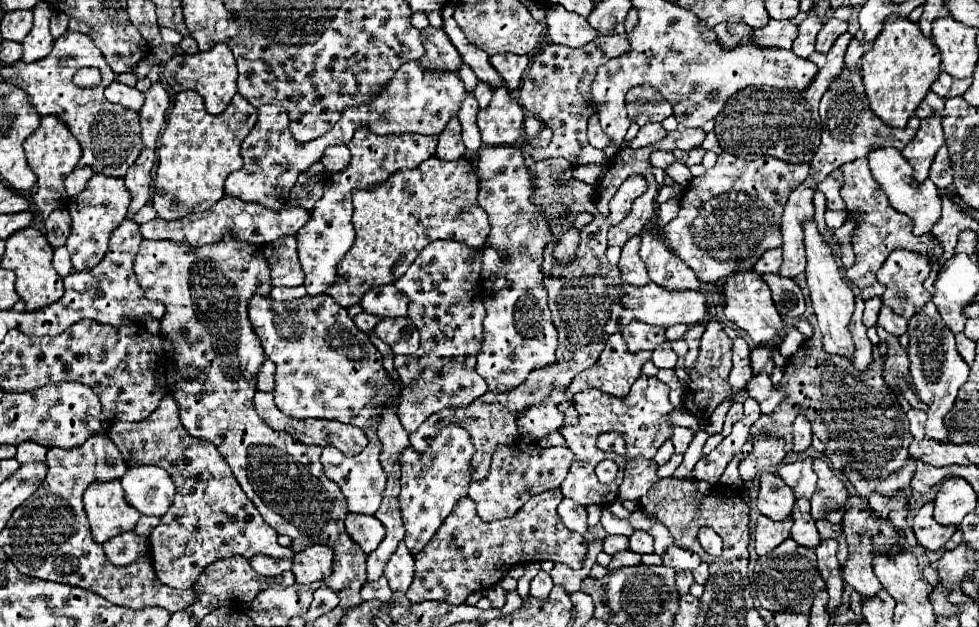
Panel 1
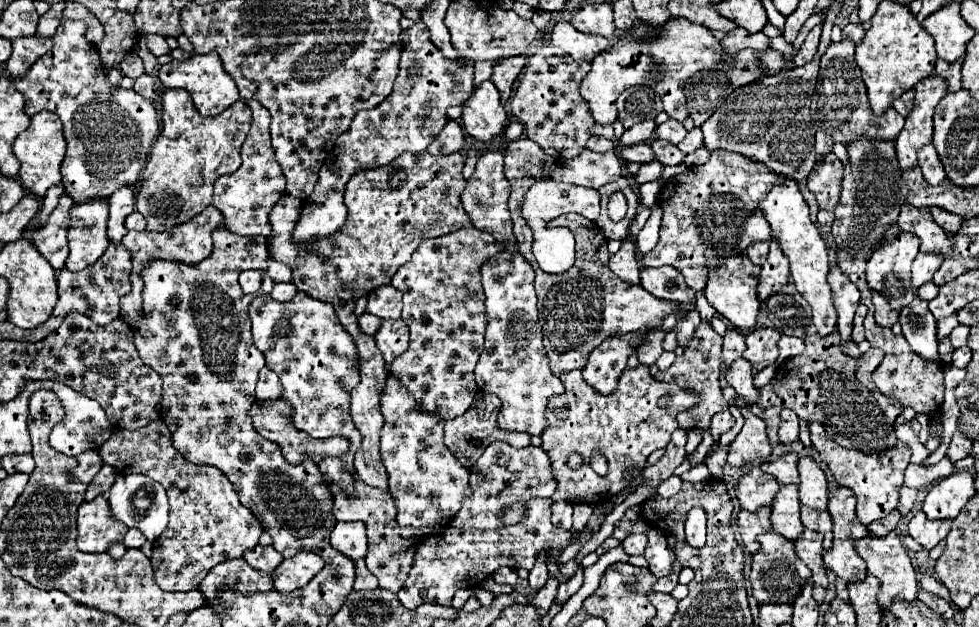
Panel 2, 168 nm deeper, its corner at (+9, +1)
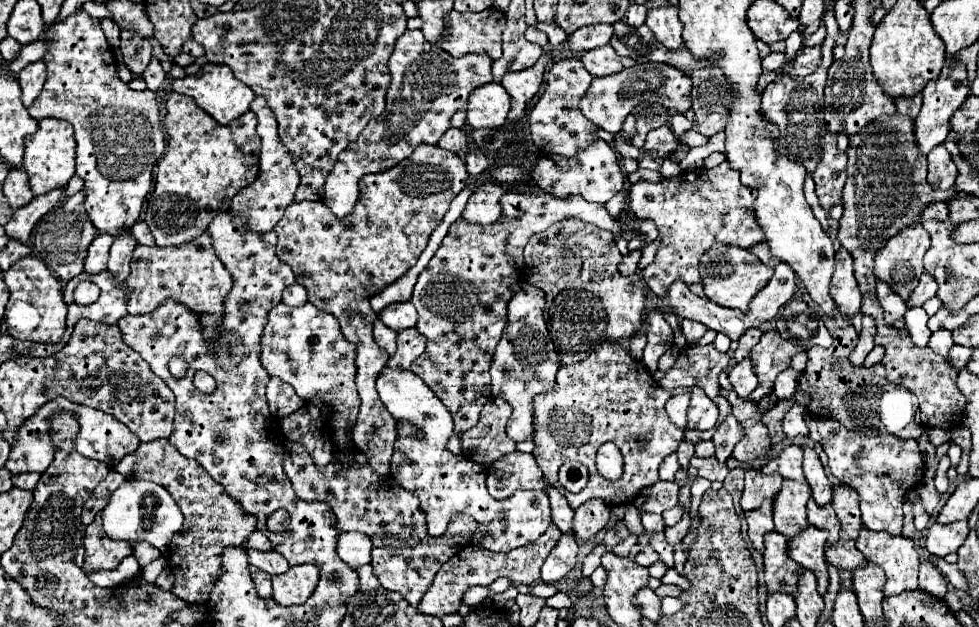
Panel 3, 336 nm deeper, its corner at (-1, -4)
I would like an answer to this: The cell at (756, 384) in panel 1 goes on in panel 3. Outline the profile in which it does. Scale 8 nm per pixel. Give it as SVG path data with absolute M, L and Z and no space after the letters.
M745 357L741 363L737 363L729 371L729 381L731 381L733 389L737 391L737 395L741 399L749 399L749 395L757 387L757 375L753 371L753 365L751 365L751 359L749 357Z

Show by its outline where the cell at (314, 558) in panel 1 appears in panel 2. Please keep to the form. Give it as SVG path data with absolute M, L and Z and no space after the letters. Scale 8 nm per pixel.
M299 552L293 558L283 560L271 574L273 588L283 594L303 588L321 568L323 558L319 558L315 552Z

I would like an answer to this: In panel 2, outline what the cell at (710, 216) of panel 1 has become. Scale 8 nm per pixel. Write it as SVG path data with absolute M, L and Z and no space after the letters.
M725 150L711 152L711 158L707 164L691 166L663 186L659 196L659 204L663 210L661 238L657 246L641 258L641 266L645 268L673 266L685 276L685 282L689 288L703 290L707 282L705 264L709 258L735 256L745 252L747 246L751 246L751 242L771 240L771 228L767 226L767 220L763 218L763 214L759 214L759 198L763 198L763 194L767 194L767 190L771 190L775 182L781 182L781 180L775 178L775 172L771 172L761 162L753 162L737 152L725 152Z

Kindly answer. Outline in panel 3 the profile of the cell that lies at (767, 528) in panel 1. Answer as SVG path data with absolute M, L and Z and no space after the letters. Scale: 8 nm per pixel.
M767 499L759 509L753 509L745 513L747 525L749 525L749 539L757 551L763 551L763 537L769 531L775 531L773 525L773 501Z

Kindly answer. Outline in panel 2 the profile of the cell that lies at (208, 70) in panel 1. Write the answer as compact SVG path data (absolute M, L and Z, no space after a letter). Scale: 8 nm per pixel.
M195 54L189 60L173 60L159 68L159 80L165 88L183 88L191 94L191 100L201 116L217 116L227 106L239 100L239 90L235 80L223 70L223 64L217 54Z

